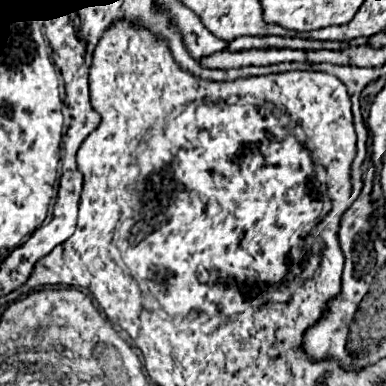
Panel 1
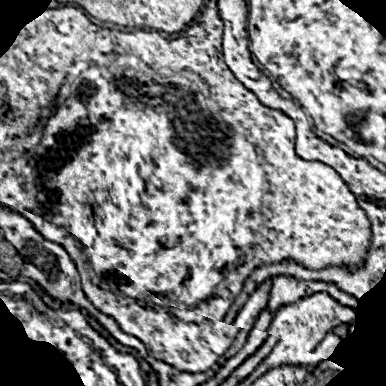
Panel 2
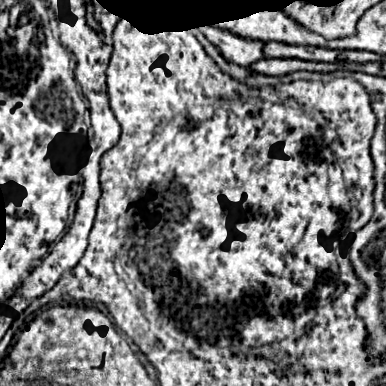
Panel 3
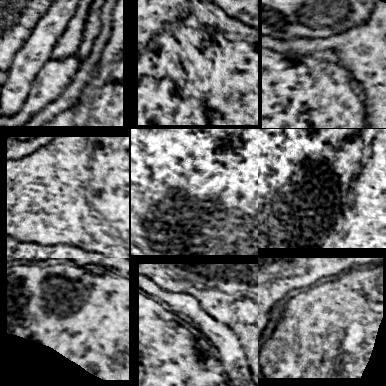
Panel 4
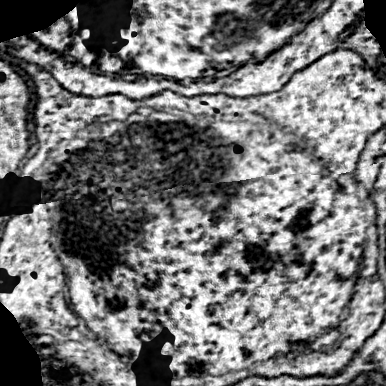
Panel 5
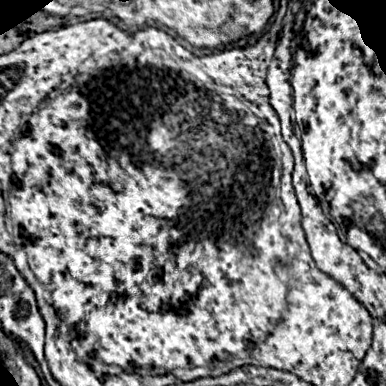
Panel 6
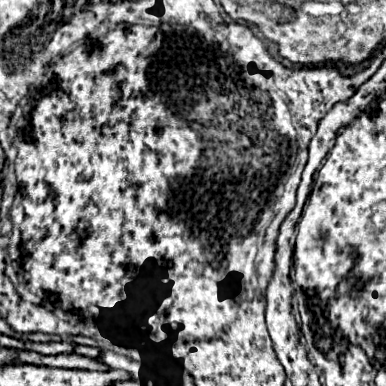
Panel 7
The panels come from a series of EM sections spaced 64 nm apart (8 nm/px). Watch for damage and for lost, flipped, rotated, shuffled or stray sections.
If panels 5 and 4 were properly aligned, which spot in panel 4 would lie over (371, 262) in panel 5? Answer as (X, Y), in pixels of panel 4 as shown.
(110, 41)

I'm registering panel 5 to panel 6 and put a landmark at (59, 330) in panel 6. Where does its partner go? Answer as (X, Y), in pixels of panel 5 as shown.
(295, 366)

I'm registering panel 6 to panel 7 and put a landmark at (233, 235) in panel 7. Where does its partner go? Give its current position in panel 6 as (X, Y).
(254, 217)

